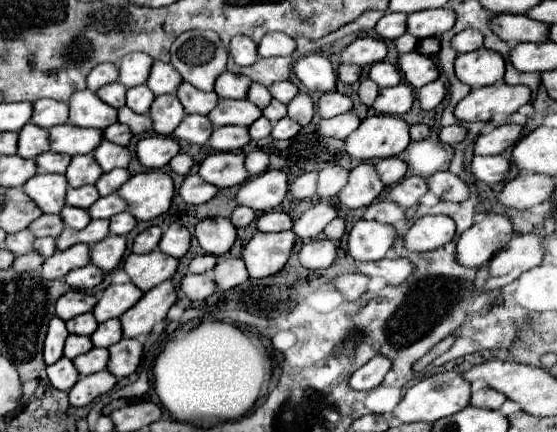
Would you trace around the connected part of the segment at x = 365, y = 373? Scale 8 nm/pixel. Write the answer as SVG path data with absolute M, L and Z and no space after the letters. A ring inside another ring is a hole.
M375 355L375 359L367 361L361 369L357 369L351 375L349 385L353 389L359 389L359 391L375 389L375 387L379 387L383 383L389 369L391 369L391 359L387 359L385 355Z

